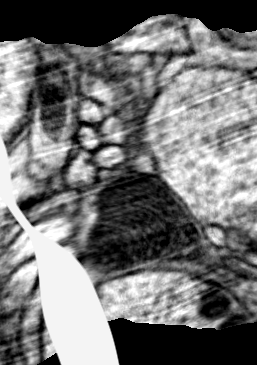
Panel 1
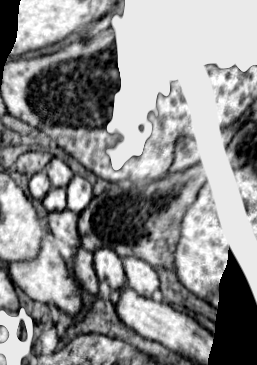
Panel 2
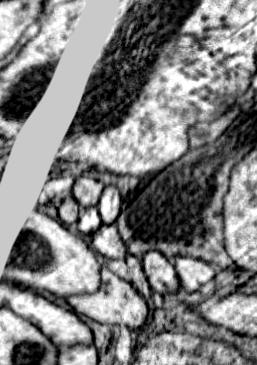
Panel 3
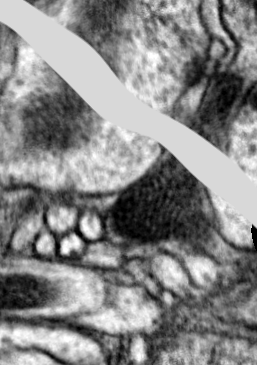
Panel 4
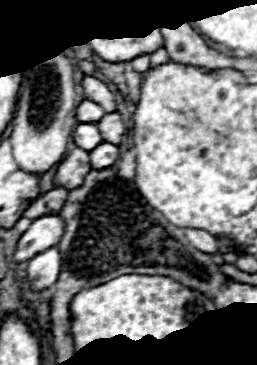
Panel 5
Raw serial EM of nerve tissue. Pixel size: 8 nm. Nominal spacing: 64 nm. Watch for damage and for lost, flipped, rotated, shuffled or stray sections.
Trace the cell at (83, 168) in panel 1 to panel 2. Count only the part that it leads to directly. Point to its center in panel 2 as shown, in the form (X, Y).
(63, 227)

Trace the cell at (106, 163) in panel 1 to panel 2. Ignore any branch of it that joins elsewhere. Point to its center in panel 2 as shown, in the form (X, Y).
(79, 191)

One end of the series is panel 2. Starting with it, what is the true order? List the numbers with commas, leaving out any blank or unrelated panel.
2, 3, 4, 5, 1

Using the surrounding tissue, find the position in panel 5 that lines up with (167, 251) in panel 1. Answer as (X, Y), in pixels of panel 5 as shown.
(139, 260)

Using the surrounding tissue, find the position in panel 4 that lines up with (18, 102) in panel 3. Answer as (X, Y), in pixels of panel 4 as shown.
(20, 138)

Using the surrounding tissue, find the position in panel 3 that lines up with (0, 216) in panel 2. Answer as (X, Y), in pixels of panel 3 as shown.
(37, 249)

